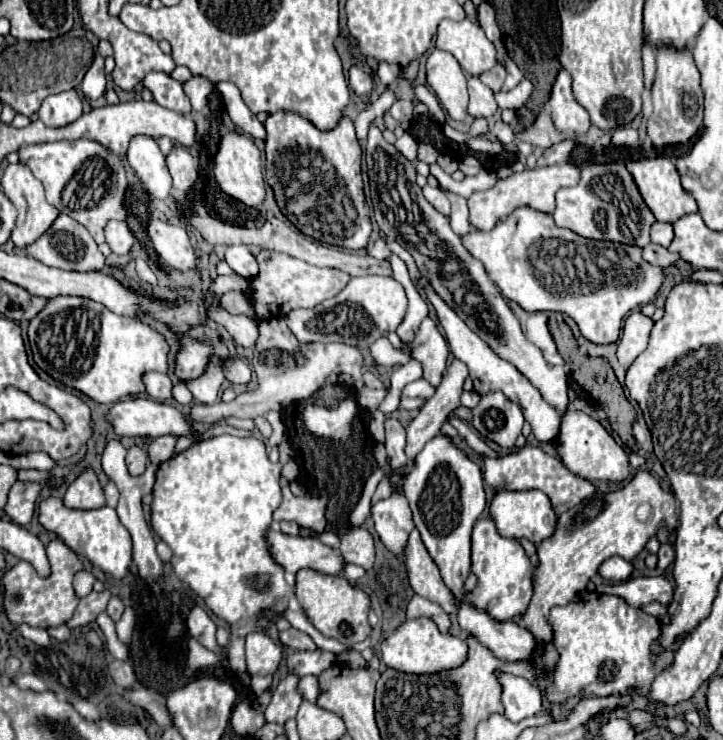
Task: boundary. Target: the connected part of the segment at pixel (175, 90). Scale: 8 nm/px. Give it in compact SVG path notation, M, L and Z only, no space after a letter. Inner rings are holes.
M149 73L143 79L143 87L149 89L155 97L155 101L171 111L177 113L189 113L191 111L191 103L187 99L187 95L181 89L179 81L173 81L167 73Z

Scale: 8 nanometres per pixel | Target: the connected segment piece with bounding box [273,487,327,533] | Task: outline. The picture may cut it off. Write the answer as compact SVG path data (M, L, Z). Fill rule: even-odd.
M283 487L283 503L273 513L273 521L295 521L299 527L309 527L315 533L323 533L327 529L325 521L327 501L321 497L295 497L289 487Z

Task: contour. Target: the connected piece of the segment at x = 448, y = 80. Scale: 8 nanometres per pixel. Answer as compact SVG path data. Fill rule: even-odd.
M435 49L425 63L427 85L439 99L439 105L447 111L447 115L461 123L467 117L467 81L457 59L447 53Z

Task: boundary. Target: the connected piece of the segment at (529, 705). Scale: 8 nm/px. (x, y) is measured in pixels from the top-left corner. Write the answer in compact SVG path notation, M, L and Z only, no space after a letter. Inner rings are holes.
M499 673L499 681L503 685L503 705L505 717L509 721L519 723L539 713L543 695L537 685L531 685L527 679L507 673Z

